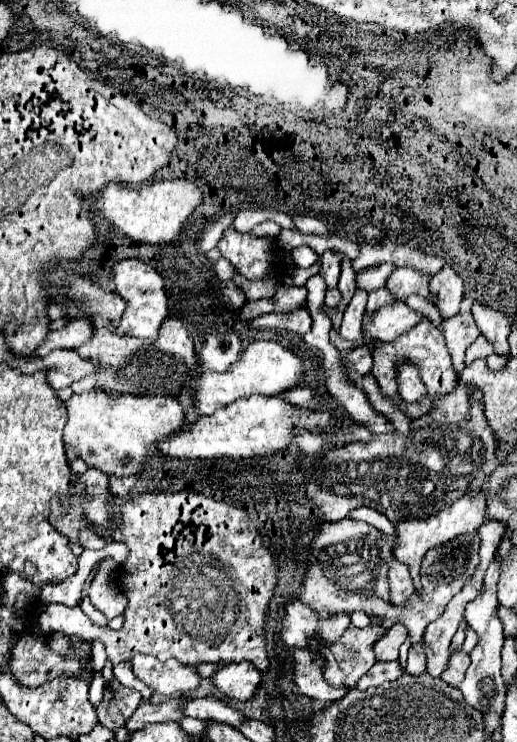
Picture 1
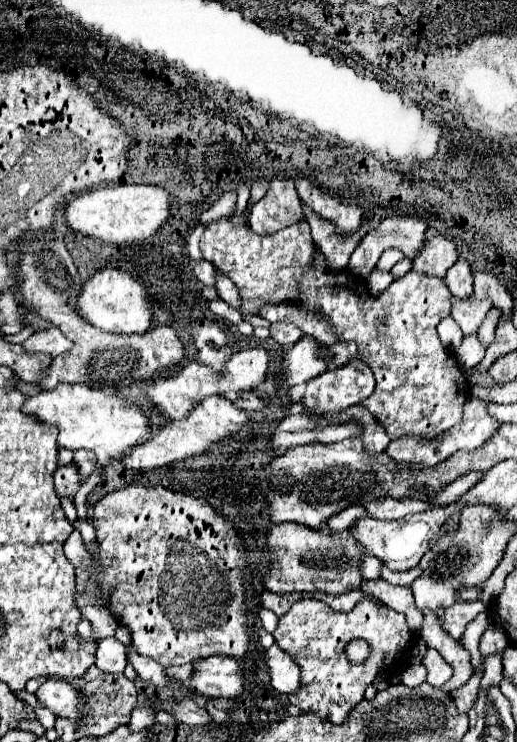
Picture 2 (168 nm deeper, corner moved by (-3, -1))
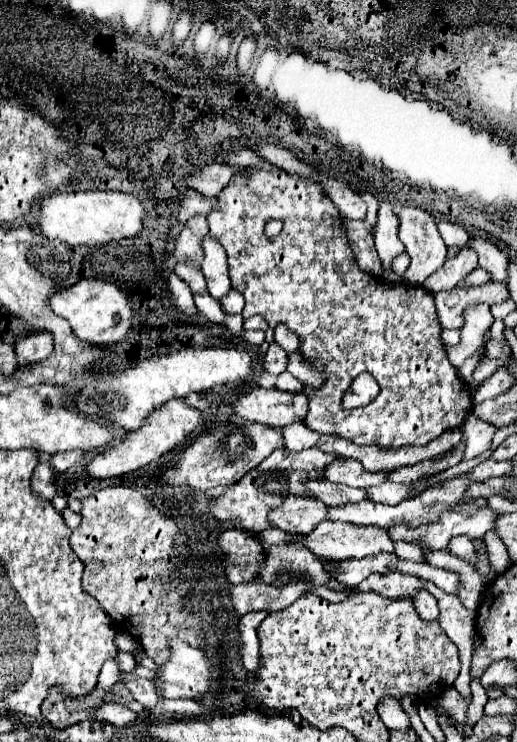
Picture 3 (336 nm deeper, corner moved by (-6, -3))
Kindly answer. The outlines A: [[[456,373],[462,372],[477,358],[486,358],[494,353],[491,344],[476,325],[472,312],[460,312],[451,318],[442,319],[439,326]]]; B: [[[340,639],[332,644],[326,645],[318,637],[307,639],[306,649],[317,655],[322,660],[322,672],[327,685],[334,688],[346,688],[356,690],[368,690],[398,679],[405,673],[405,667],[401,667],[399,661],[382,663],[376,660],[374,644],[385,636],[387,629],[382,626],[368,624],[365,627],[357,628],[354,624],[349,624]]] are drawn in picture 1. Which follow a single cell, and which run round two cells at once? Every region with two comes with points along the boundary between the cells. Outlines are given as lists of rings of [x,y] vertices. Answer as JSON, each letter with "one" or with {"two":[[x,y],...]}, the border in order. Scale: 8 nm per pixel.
{"A":{"two":[[481,335],[465,350],[465,364]]},"B":{"two":[[376,660],[357,680],[353,688]]}}

